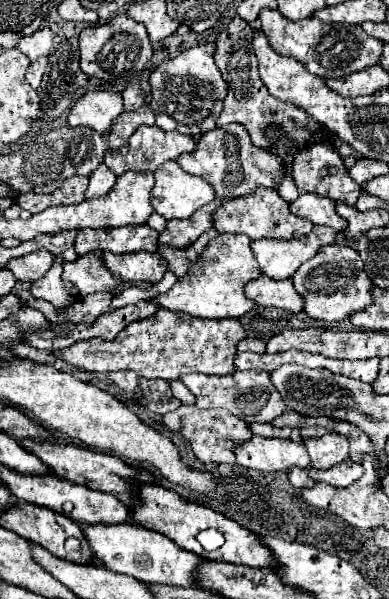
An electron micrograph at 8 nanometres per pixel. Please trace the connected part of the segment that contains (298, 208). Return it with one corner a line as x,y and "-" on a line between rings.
302,193
296,201
290,203
290,211
302,219
312,221
314,225
326,225
336,231
344,231
348,227
348,221
344,221
336,209
334,201
328,197
312,195
312,193

